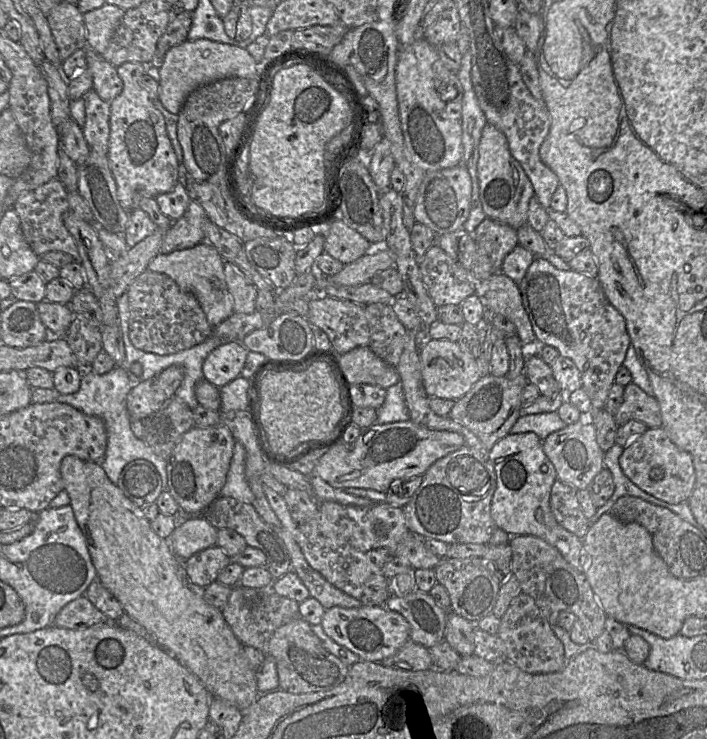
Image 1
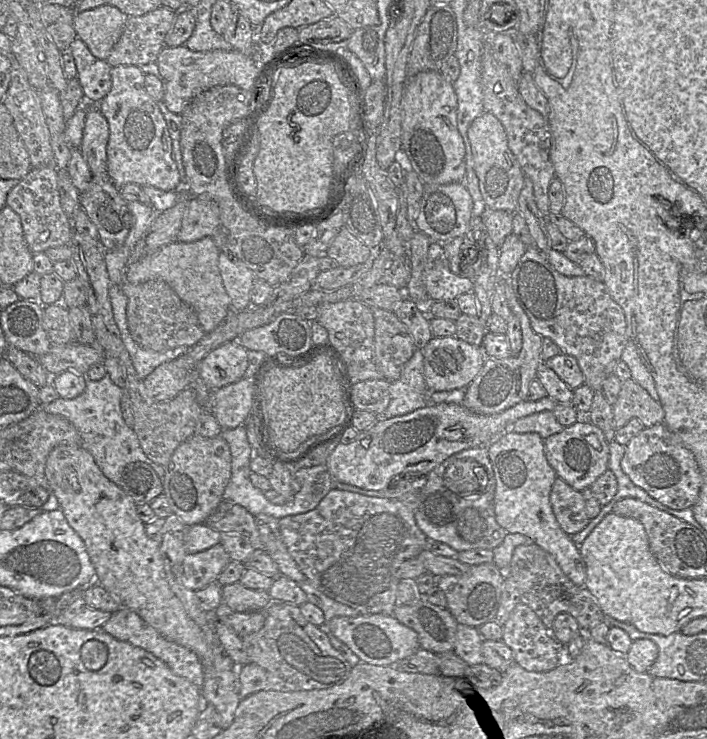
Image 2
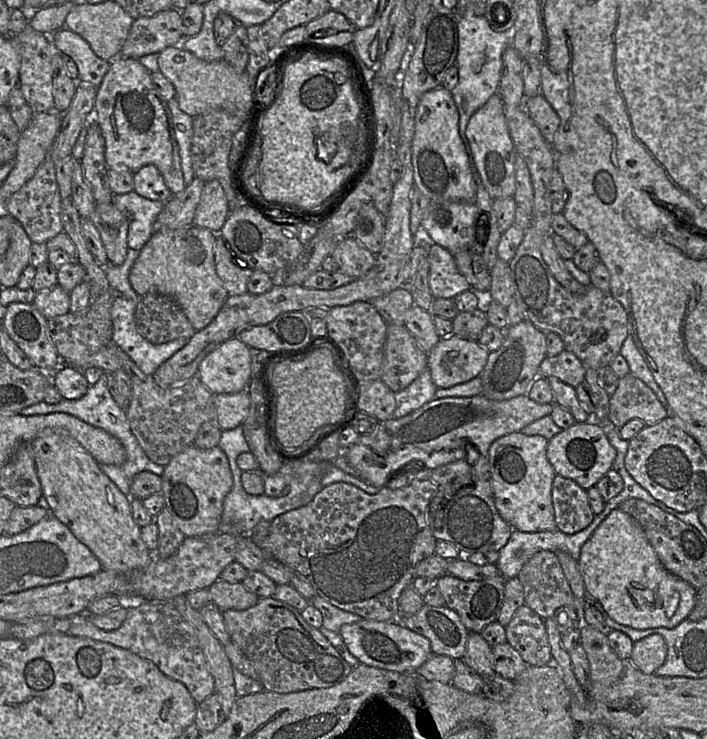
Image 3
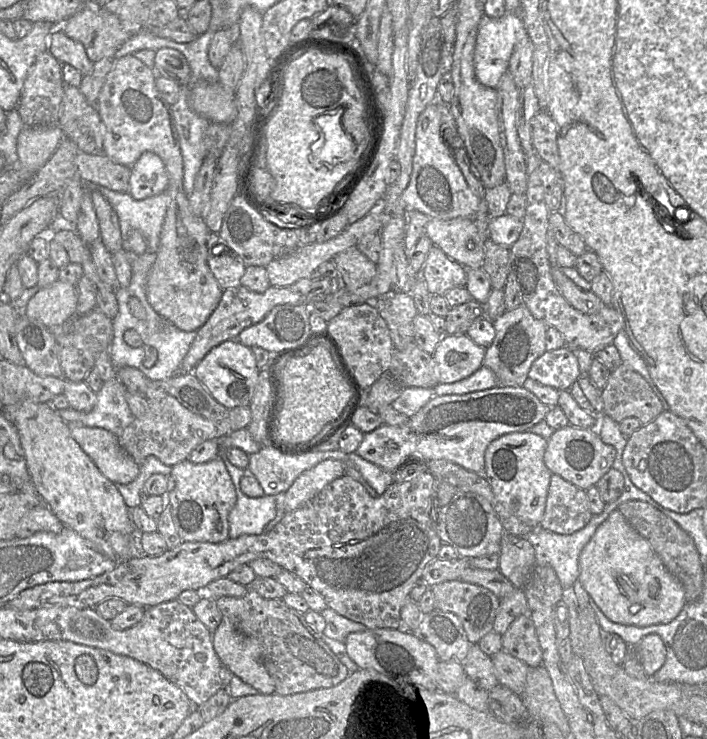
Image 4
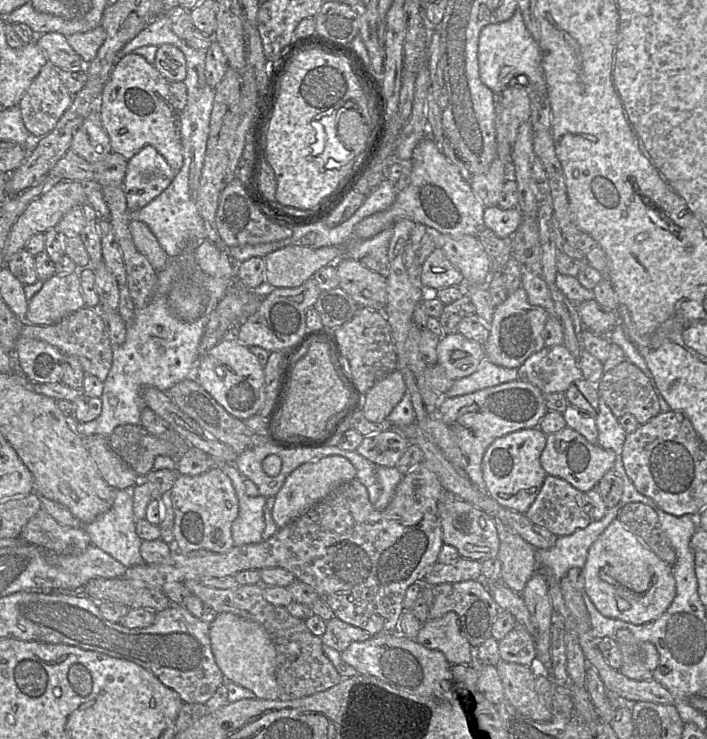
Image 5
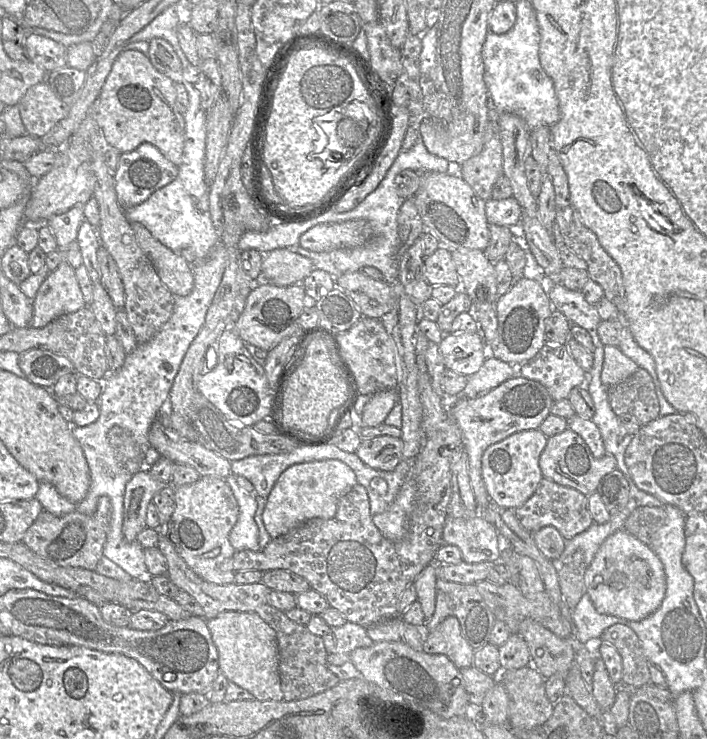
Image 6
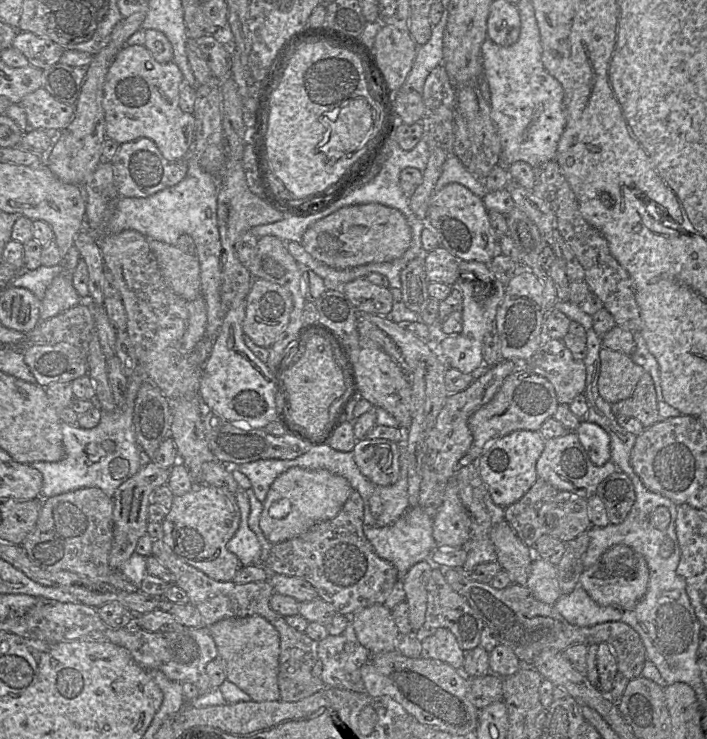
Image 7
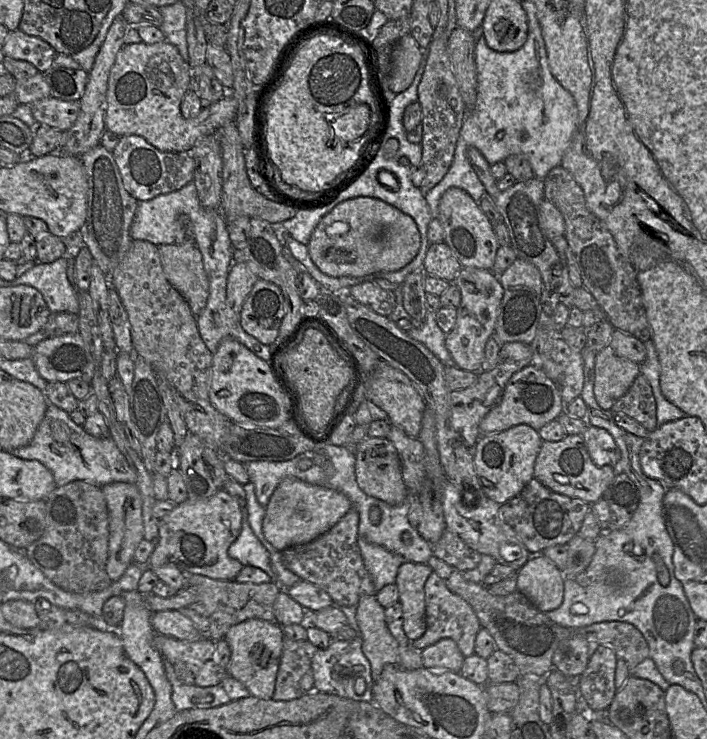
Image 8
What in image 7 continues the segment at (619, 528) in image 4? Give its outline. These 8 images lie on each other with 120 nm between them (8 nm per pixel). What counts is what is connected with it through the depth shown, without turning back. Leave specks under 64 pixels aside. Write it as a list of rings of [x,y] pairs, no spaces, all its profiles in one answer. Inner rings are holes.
[[[619,544],[608,549],[594,565],[583,571],[579,586],[601,606],[631,610],[646,594],[648,582],[649,570],[644,557],[629,546]]]

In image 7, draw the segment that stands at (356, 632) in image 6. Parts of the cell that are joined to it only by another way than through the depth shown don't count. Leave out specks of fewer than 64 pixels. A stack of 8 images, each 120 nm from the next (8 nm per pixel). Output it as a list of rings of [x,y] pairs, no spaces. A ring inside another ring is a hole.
[[[349,623],[340,635],[328,635],[318,643],[318,659],[322,662],[321,680],[327,687],[365,692],[361,667],[372,653],[358,641],[353,625]],[[346,643],[353,643],[355,651],[346,653]]]

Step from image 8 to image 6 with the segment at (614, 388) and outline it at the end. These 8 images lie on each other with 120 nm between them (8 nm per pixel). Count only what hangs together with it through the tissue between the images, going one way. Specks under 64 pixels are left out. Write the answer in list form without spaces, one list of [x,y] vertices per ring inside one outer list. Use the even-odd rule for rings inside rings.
[[[604,346],[604,360],[601,382],[606,388],[612,387],[631,376],[639,366],[624,355],[618,346]]]

